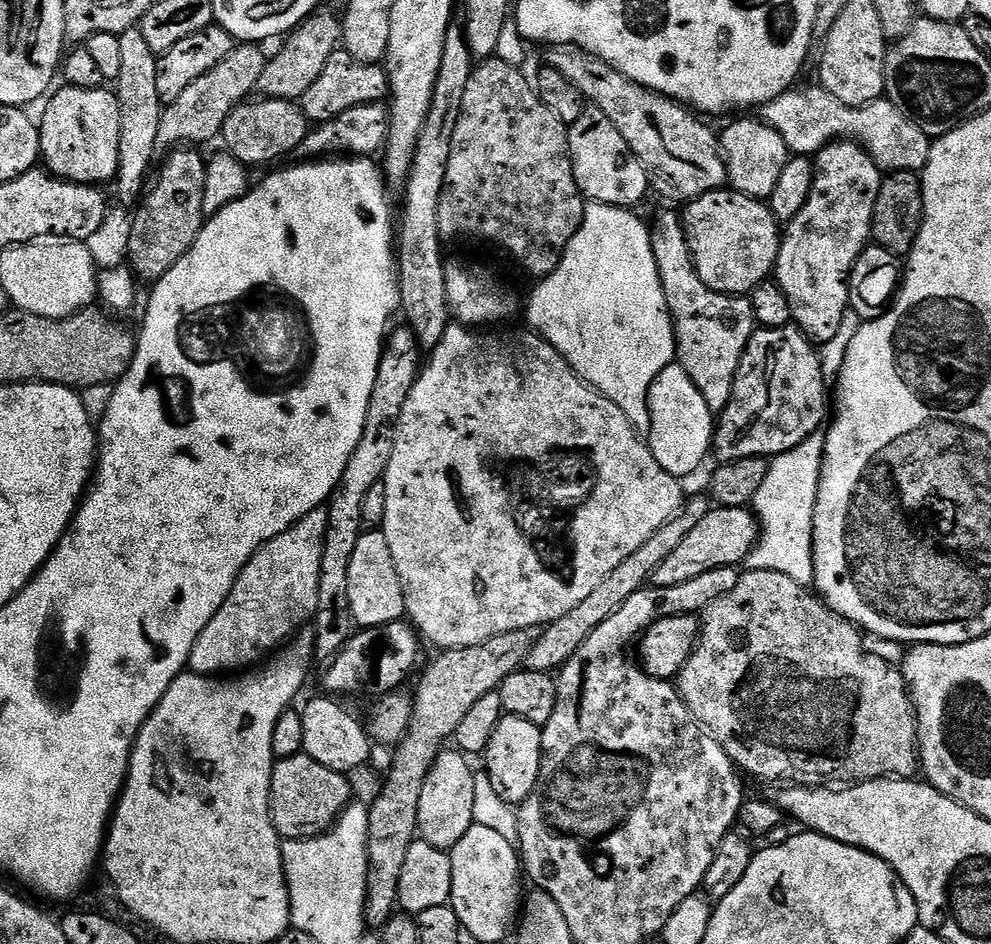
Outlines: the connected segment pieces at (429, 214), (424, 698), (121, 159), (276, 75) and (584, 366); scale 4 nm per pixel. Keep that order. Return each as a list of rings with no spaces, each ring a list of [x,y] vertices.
[[[453,26],[446,34],[446,47],[442,50],[442,66],[438,82],[434,82],[434,98],[430,114],[418,136],[418,146],[412,170],[404,192],[404,221],[398,224],[398,283],[400,286],[399,311],[404,311],[407,327],[411,328],[421,349],[431,350],[442,342],[450,323],[450,309],[446,294],[445,245],[438,230],[438,202],[446,182],[446,165],[450,163],[450,142],[454,142],[454,126],[462,110],[462,94],[474,67],[474,57],[463,27]]]
[[[540,628],[510,630],[510,634],[498,634],[498,638],[490,638],[485,644],[449,648],[419,673],[420,685],[414,691],[408,733],[395,745],[392,764],[386,770],[388,777],[368,809],[368,897],[364,899],[364,918],[369,925],[385,925],[397,911],[398,878],[402,878],[402,865],[410,846],[418,839],[419,798],[441,752],[440,740],[451,741],[470,706],[478,698],[497,691],[507,676],[524,667],[524,660],[534,650],[540,633]]]
[[[139,27],[127,28],[119,33],[122,46],[122,70],[114,82],[114,91],[120,107],[120,137],[118,138],[118,170],[114,187],[116,196],[124,204],[136,206],[145,195],[144,183],[148,180],[148,171],[152,168],[152,159],[158,156],[158,126],[165,105],[158,98],[158,56],[150,50],[146,38],[142,38]]]
[[[321,11],[313,14],[295,29],[283,41],[284,45],[269,59],[266,70],[262,70],[262,78],[258,78],[256,92],[269,100],[290,100],[300,102],[306,90],[317,81],[318,76],[326,67],[330,56],[342,44],[342,20],[339,15]]]
[[[589,203],[585,207],[582,226],[578,226],[578,234],[574,234],[574,238],[570,238],[570,242],[564,248],[560,265],[549,276],[543,277],[537,283],[540,285],[533,290],[532,297],[528,300],[527,327],[543,338],[547,344],[554,346],[554,350],[558,350],[560,357],[576,371],[576,375],[581,380],[585,380],[590,387],[598,389],[606,398],[610,398],[610,402],[614,402],[614,406],[618,406],[618,410],[622,410],[622,414],[626,414],[626,418],[634,425],[637,432],[647,434],[651,430],[650,406],[647,405],[650,386],[658,374],[661,374],[662,370],[676,360],[676,331],[672,325],[672,315],[668,312],[668,303],[658,274],[658,266],[654,262],[652,234],[649,225],[643,224],[635,216],[636,214],[635,211],[626,208],[615,208],[605,204]]]

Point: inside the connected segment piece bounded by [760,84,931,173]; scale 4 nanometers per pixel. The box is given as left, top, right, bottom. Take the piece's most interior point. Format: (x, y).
(808, 119)

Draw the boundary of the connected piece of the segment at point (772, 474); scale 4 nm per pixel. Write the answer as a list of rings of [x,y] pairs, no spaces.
[[[823,431],[815,432],[806,438],[806,442],[794,446],[794,450],[771,457],[766,478],[751,503],[760,525],[760,539],[748,555],[746,564],[749,569],[778,570],[778,574],[786,574],[786,578],[794,578],[799,584],[808,586],[813,583],[812,531],[824,461],[824,437]]]

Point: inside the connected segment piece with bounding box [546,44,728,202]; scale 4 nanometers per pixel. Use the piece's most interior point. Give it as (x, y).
(683, 159)

